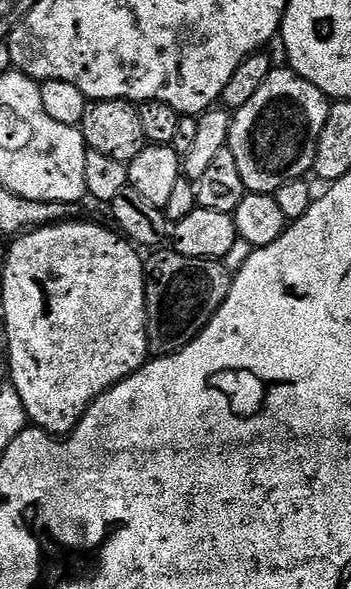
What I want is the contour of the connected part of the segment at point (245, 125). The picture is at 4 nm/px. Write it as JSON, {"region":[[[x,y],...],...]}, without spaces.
{"region":[[[288,66],[274,67],[273,73],[259,86],[255,98],[247,102],[247,106],[236,109],[232,113],[233,121],[229,131],[228,148],[235,154],[235,163],[239,165],[239,175],[243,178],[246,193],[268,192],[275,194],[287,182],[308,177],[313,171],[315,154],[319,146],[319,134],[323,134],[323,126],[327,126],[327,114],[331,101],[307,78],[303,78]]]}

